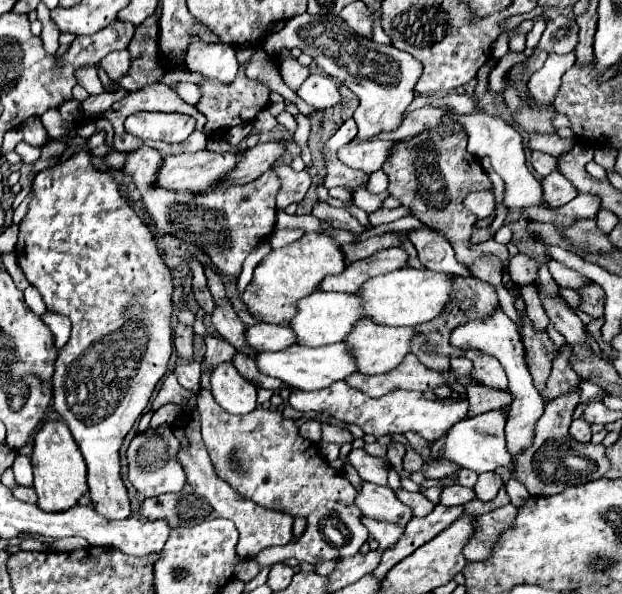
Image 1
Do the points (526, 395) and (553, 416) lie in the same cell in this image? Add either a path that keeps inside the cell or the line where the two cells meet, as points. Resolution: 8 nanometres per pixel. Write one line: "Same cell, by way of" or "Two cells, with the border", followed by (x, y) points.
Two cells, with the border (513, 460), (518, 460), (532, 446), (533, 436), (535, 436), (536, 432), (536, 425), (538, 424), (540, 417), (544, 415), (546, 403)

